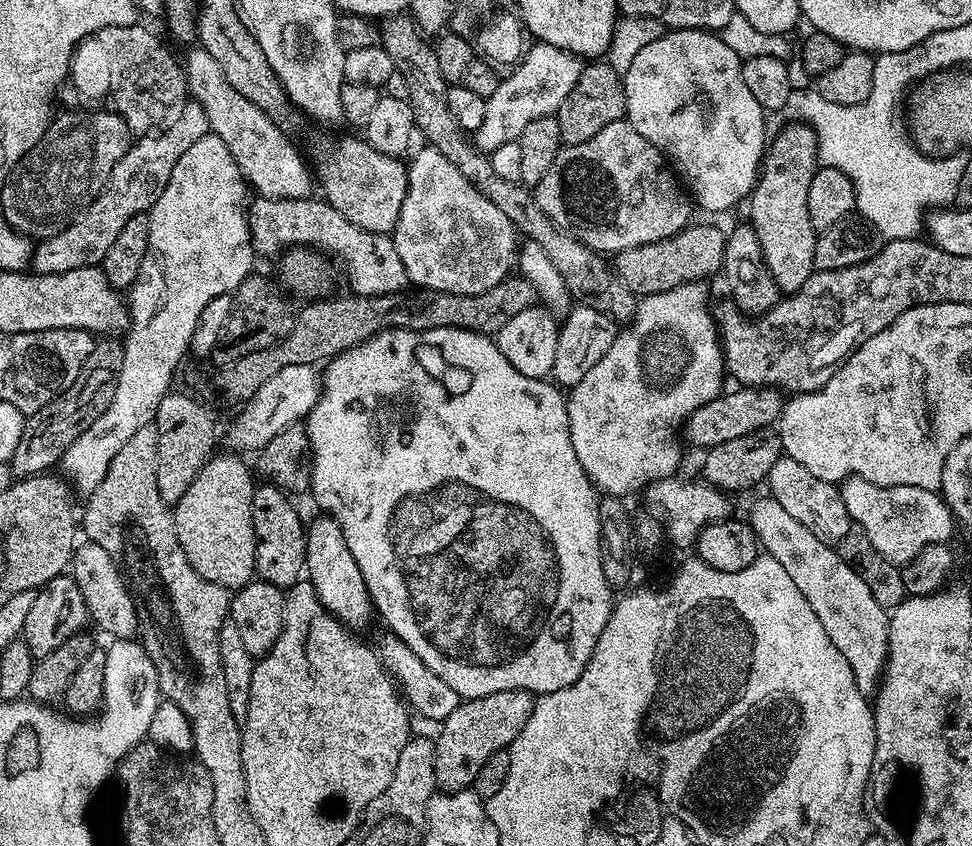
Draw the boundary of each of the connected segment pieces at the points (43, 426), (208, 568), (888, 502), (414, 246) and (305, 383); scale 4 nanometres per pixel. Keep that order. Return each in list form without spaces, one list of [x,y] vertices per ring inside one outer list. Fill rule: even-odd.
[[[100,338],[96,340],[96,348],[86,358],[82,370],[78,370],[78,378],[60,396],[55,396],[46,406],[31,413],[25,419],[22,438],[18,438],[18,450],[14,450],[10,467],[13,477],[38,476],[61,463],[64,452],[95,420],[106,414],[106,406],[114,402],[116,379],[124,361],[124,346],[116,338]]]
[[[236,454],[213,455],[202,466],[190,490],[172,508],[178,542],[194,570],[218,586],[235,590],[246,586],[256,576],[256,535],[252,517],[254,472]]]
[[[849,476],[839,489],[853,525],[874,542],[874,550],[891,564],[909,564],[926,546],[951,541],[954,517],[939,491],[922,486],[878,486],[861,476]]]
[[[424,146],[424,149],[407,165],[408,189],[402,202],[402,214],[398,214],[398,222],[390,235],[398,250],[398,258],[402,258],[402,266],[411,285],[429,292],[445,292],[446,294],[486,294],[498,282],[502,282],[514,268],[514,257],[518,252],[517,229],[512,227],[510,218],[490,202],[462,174],[458,174],[455,166],[450,166],[446,158],[437,148]]]
[[[313,365],[286,366],[274,378],[264,382],[241,408],[242,412],[228,432],[228,442],[236,452],[258,452],[286,426],[301,423],[318,402],[322,391],[322,376]]]

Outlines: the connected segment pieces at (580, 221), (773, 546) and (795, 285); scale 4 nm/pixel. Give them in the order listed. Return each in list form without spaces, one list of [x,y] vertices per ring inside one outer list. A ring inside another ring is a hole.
[[[627,119],[602,126],[602,130],[598,130],[594,138],[586,138],[586,142],[561,147],[542,182],[534,185],[534,195],[538,206],[553,224],[564,230],[570,229],[571,235],[601,254],[622,254],[627,248],[640,248],[655,240],[665,240],[688,226],[688,215],[693,208],[675,171],[666,163],[664,153],[646,142]]]
[[[771,495],[756,499],[747,515],[747,521],[756,534],[756,539],[760,541],[761,549],[781,563],[785,568],[786,574],[794,581],[794,586],[798,587],[802,596],[810,603],[810,608],[818,614],[818,620],[822,628],[830,637],[830,642],[841,651],[846,662],[850,663],[851,672],[855,676],[855,685],[858,686],[860,693],[865,696],[873,695],[878,688],[883,675],[884,664],[888,656],[888,612],[878,606],[873,594],[867,589],[866,582],[850,566],[843,562],[839,551],[833,546],[822,542],[811,534],[810,530],[793,517],[778,501]]]
[[[785,123],[785,127],[777,134],[771,137],[767,145],[758,179],[755,188],[750,193],[752,205],[748,208],[747,219],[752,225],[754,234],[758,234],[758,246],[762,246],[762,254],[774,282],[780,287],[781,293],[797,292],[810,278],[814,271],[814,246],[818,229],[810,222],[810,210],[806,206],[806,194],[810,194],[810,182],[814,178],[818,161],[816,159],[816,132],[805,123]]]

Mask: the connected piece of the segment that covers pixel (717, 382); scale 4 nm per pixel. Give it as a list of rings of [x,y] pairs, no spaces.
[[[693,282],[643,297],[635,305],[630,317],[632,325],[625,332],[624,329],[617,331],[610,350],[606,350],[606,354],[602,354],[602,358],[598,358],[598,362],[594,362],[594,366],[590,366],[590,370],[586,370],[586,374],[580,382],[571,385],[566,396],[570,442],[574,446],[574,454],[578,454],[578,462],[582,462],[582,470],[586,470],[586,474],[592,480],[593,485],[601,493],[624,498],[627,497],[627,492],[634,491],[636,487],[639,489],[641,486],[650,484],[653,480],[669,479],[675,473],[672,471],[680,464],[681,441],[678,439],[678,433],[681,431],[684,421],[688,419],[690,414],[694,414],[694,410],[698,406],[706,406],[706,402],[710,402],[714,397],[721,395],[722,389],[725,387],[725,385],[723,386],[724,380],[726,381],[724,349],[716,327],[716,317],[710,304],[708,308],[708,286],[704,282]]]

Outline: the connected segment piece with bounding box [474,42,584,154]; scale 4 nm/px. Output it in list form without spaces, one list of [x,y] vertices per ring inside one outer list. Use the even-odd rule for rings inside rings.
[[[539,42],[533,45],[509,71],[513,72],[501,79],[498,90],[486,97],[486,114],[474,133],[474,143],[481,152],[490,154],[498,150],[498,146],[506,146],[506,142],[519,141],[522,130],[526,130],[526,126],[530,126],[534,118],[555,114],[562,102],[566,102],[570,90],[574,90],[582,74],[584,64],[581,57],[558,46]]]

